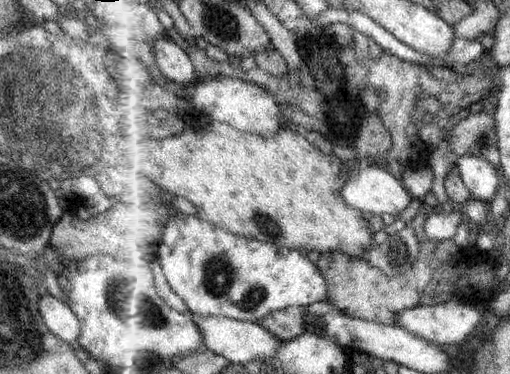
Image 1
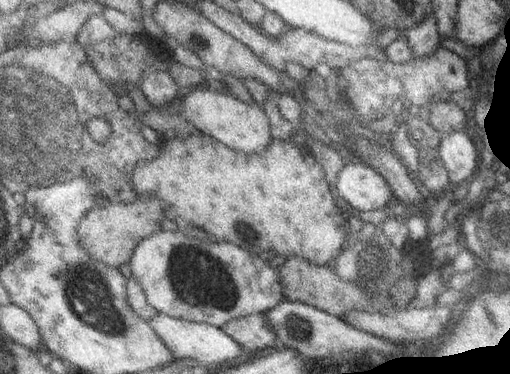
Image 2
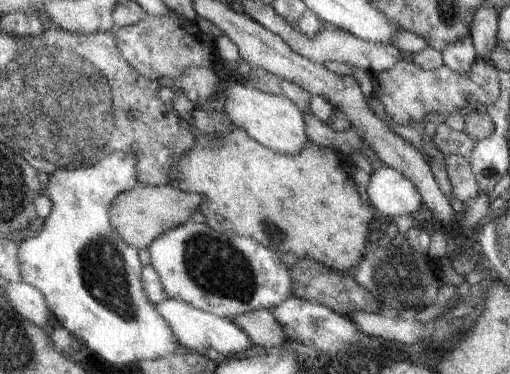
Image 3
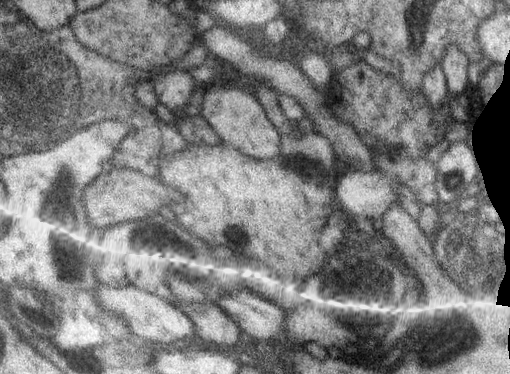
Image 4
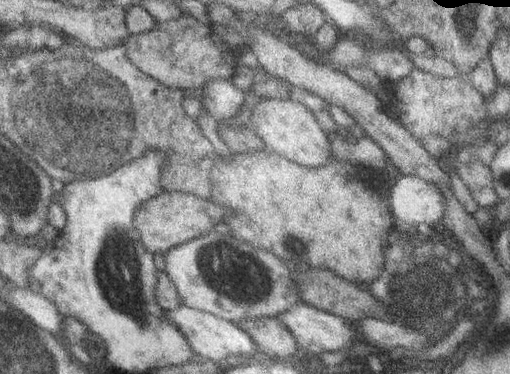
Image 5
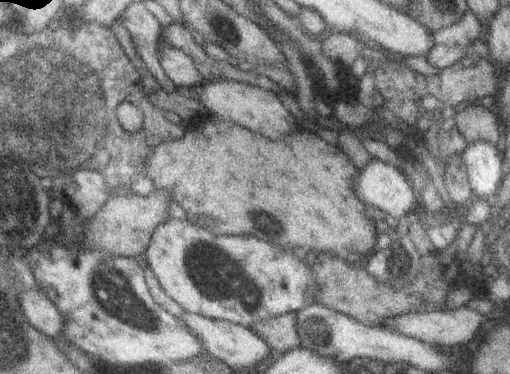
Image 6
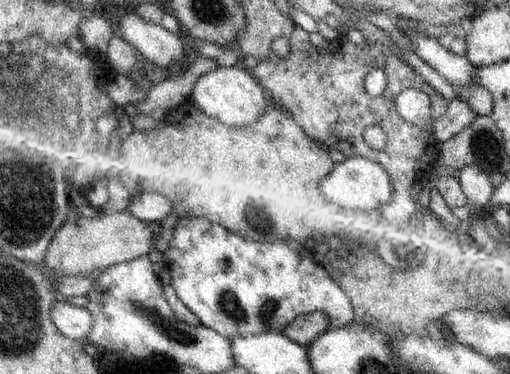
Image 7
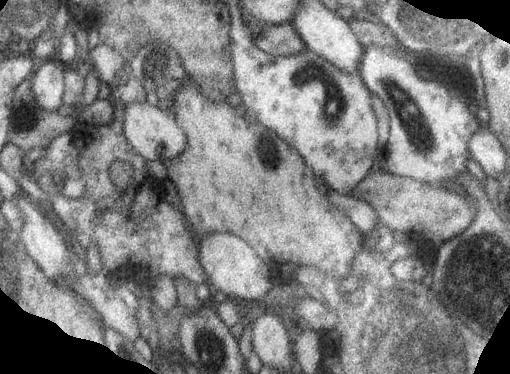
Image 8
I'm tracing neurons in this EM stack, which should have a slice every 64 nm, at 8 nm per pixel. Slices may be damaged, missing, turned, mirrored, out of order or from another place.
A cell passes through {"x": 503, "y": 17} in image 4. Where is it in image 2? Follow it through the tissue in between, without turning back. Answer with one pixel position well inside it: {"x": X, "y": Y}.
{"x": 480, "y": 18}

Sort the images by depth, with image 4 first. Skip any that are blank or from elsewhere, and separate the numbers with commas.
4, 5, 3, 2, 6, 1, 8, 7

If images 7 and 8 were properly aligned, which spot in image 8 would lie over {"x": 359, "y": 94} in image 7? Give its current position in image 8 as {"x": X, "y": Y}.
{"x": 117, "y": 216}

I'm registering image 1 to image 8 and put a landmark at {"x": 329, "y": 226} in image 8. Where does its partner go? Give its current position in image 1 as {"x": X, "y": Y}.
{"x": 169, "y": 176}

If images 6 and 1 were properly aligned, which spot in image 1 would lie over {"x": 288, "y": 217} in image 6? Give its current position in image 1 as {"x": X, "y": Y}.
{"x": 290, "y": 224}

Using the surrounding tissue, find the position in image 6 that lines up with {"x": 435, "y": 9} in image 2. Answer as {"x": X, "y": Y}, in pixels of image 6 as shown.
{"x": 473, "y": 17}

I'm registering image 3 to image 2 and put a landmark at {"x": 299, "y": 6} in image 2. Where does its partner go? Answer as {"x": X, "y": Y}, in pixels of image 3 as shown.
{"x": 339, "y": 6}

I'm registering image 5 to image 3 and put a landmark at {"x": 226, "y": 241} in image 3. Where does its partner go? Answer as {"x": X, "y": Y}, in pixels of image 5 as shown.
{"x": 245, "y": 251}

